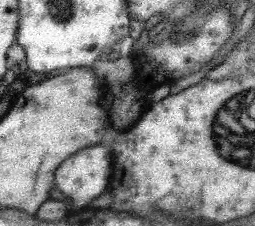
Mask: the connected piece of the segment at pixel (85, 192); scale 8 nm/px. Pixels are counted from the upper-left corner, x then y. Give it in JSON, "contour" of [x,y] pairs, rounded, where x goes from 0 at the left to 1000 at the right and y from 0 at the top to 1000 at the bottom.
{"contour":[[[349,646],[329,664],[302,664],[298,677],[259,699],[259,717],[243,712],[212,788],[220,792],[216,832],[227,832],[263,885],[282,889],[286,912],[275,929],[298,920],[345,920],[337,907],[408,854],[427,823],[431,770],[439,770],[439,681],[435,664],[408,646]]]}

